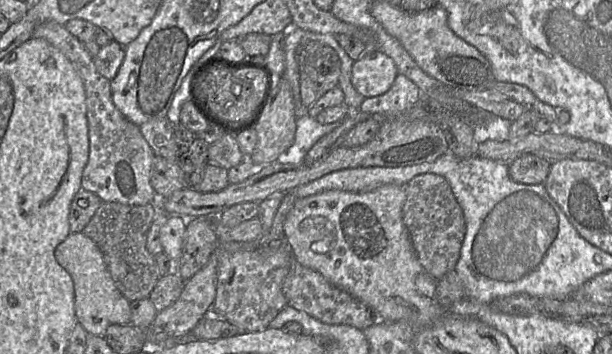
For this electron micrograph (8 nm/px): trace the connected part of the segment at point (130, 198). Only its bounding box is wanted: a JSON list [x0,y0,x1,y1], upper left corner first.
[32,21,157,206]

